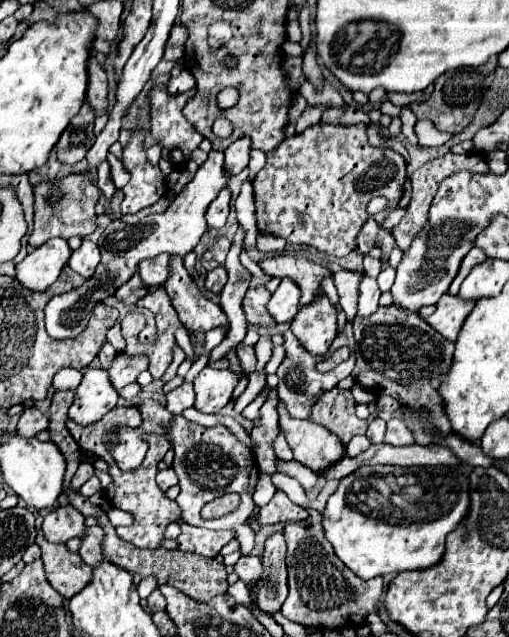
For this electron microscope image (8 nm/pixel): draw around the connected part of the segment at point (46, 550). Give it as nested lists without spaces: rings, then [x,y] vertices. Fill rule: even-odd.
[[[38,529],[36,543],[42,549],[42,561],[46,569],[46,577],[56,587],[56,591],[70,599],[78,591],[82,591],[92,581],[92,567],[88,567],[78,553],[72,553],[66,549],[66,545],[48,543],[42,537],[42,531]]]

